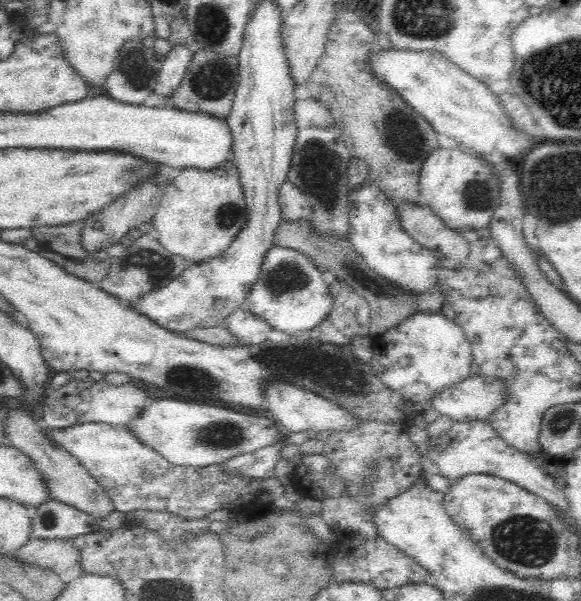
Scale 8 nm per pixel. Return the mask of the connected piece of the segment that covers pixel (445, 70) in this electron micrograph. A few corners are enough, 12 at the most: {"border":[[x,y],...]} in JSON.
{"border":[[371,51],[369,70],[464,152],[545,144],[442,52]]}

